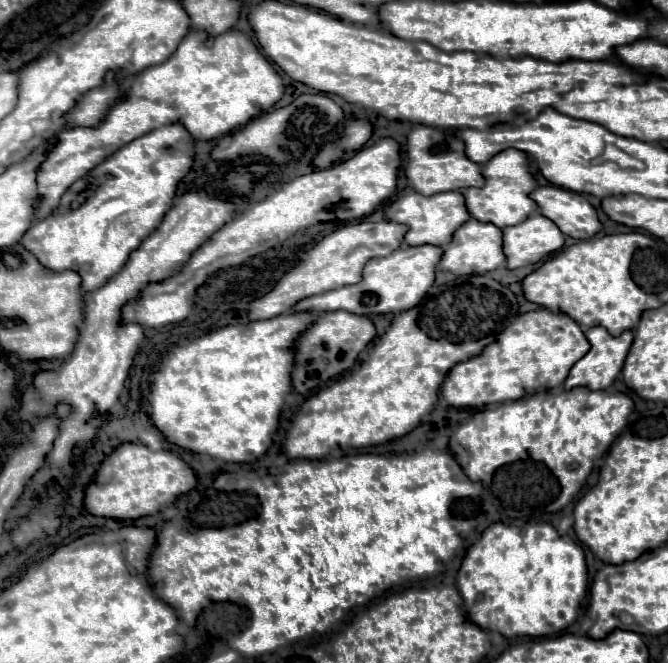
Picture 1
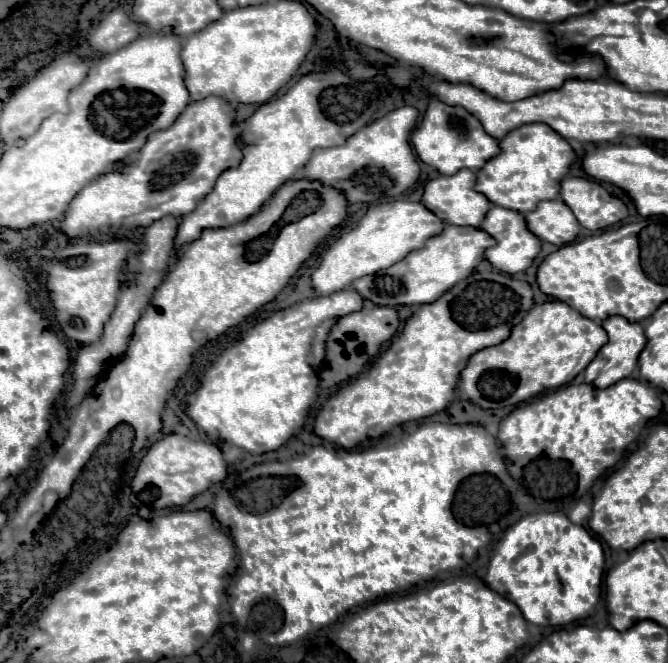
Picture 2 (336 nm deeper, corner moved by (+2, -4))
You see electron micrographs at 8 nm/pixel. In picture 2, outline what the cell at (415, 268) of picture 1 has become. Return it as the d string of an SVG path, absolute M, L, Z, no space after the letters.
M446 225L444 231L432 239L422 249L408 253L402 261L388 267L378 275L366 275L352 283L352 289L360 293L366 303L374 305L420 305L436 301L448 287L454 287L460 279L466 279L474 267L482 261L484 249L492 245L492 237L474 227L456 227Z

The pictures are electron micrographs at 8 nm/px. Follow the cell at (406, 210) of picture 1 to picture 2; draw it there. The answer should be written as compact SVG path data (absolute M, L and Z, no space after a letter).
M458 171L452 177L436 177L424 185L422 205L426 209L432 209L444 223L452 223L460 227L478 227L492 203L488 203L484 195L474 191L474 183L476 183L474 171Z

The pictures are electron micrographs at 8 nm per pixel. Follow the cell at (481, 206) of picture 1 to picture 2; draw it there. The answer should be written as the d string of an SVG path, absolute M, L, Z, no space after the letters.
M544 123L522 125L500 141L500 153L492 157L476 175L476 191L490 203L518 213L534 211L540 201L558 199L560 179L568 173L574 161L574 151L566 139L556 135Z

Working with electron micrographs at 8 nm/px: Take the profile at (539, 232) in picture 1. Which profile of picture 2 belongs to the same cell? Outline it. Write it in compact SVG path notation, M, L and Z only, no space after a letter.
M562 201L538 203L536 211L524 217L530 233L534 233L538 239L552 243L556 247L572 243L580 231L576 217Z

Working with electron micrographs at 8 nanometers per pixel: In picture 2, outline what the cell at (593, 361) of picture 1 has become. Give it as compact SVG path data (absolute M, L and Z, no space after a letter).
M608 317L602 323L602 329L608 333L608 343L598 351L596 359L584 371L584 383L592 383L594 387L610 387L612 383L626 379L632 375L638 363L638 355L646 345L644 329L640 323L630 323L624 317Z

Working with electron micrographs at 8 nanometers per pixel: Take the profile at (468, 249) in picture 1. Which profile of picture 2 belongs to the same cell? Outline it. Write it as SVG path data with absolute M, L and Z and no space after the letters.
M492 207L488 213L486 213L486 219L482 221L482 225L478 227L482 231L486 231L496 243L492 247L488 247L484 251L484 257L502 273L508 273L508 275L516 275L516 273L522 273L526 271L534 257L538 255L540 251L540 239L536 239L528 229L526 229L526 223L524 223L524 217L516 211L504 211L502 207Z

